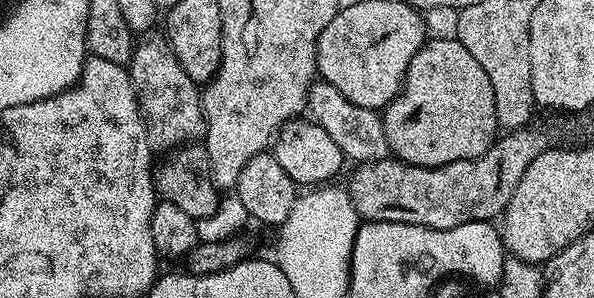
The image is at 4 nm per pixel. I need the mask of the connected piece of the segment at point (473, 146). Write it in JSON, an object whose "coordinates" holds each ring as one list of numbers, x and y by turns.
{"coordinates":[[449,36,449,38,430,37,425,45,419,48,419,52,415,52,415,56,411,56,411,64,405,73,401,90,385,107,381,114,381,120,383,130,386,132,390,155,396,158,398,162,407,163,408,166,431,166,436,168,459,160,478,158,483,156,483,152,487,152,487,148,491,148,499,137,499,127,495,116,495,92,491,92,491,80,487,80,487,72,483,72,483,64,479,64,479,60,475,60,475,56,471,56,471,52,467,52,467,48,463,48,463,44,453,36]]}

